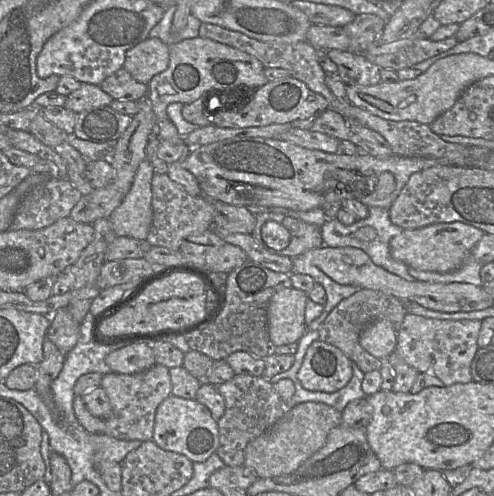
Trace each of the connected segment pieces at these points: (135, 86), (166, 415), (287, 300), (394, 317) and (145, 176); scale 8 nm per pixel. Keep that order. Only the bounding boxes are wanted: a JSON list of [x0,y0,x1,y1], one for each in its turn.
[[99,67,148,102],[152,394,218,462],[267,287,308,345],[318,289,406,373],[108,160,154,240]]

